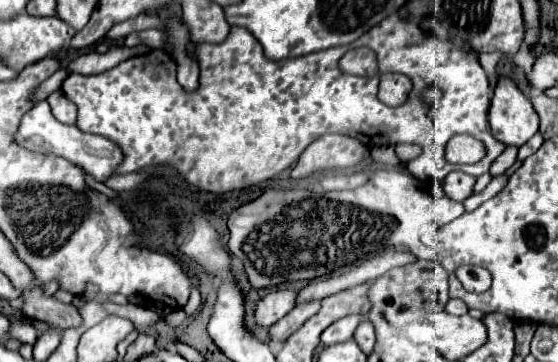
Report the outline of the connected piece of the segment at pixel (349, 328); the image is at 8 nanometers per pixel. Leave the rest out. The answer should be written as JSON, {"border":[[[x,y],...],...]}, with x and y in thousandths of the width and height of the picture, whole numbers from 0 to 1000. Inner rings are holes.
{"border":[[[625,870],[618,881],[608,881],[600,892],[593,892],[579,920],[575,920],[575,948],[579,953],[600,953],[600,948],[615,948],[625,942],[640,909],[647,887],[647,870]]]}

